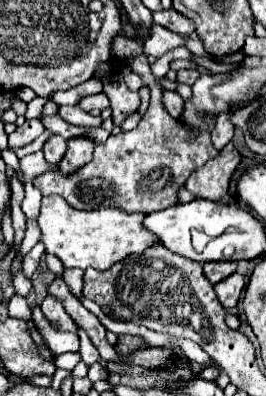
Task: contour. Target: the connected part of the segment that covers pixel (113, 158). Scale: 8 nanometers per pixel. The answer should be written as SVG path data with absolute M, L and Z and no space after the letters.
M145 54L135 56L129 66L131 72L141 76L143 86L147 86L151 92L151 102L145 116L135 130L111 134L105 144L97 144L93 160L71 176L63 176L55 170L39 174L33 184L41 190L43 196L63 196L67 204L77 210L99 210L117 206L125 212L151 214L175 206L179 202L177 190L185 186L187 176L219 154L211 144L209 132L199 132L199 136L191 136L191 140L187 140L187 132L183 132L183 128L175 124L175 118L169 116L161 102L163 86L153 76Z

